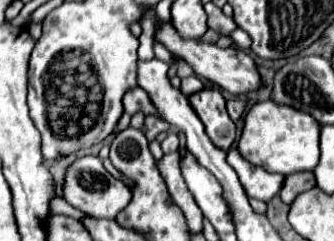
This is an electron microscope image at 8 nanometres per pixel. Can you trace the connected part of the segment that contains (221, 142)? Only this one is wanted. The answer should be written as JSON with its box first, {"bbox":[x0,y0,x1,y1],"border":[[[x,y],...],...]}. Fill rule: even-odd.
{"bbox":[190,89,236,151],"border":[[[202,89],[190,95],[190,103],[194,111],[198,113],[200,121],[204,123],[206,135],[210,137],[210,141],[218,149],[228,151],[236,139],[236,125],[226,113],[226,101],[220,95],[220,91]]]}

